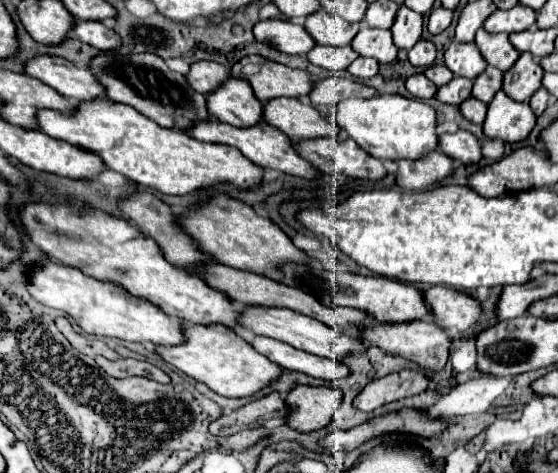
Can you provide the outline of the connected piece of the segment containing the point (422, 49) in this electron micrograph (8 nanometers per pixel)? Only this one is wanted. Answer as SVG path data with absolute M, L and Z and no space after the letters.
M419 40L419 42L409 50L409 62L411 62L413 66L423 66L423 68L427 68L427 66L433 64L435 54L437 54L437 52L435 52L433 42L429 42L429 40Z

